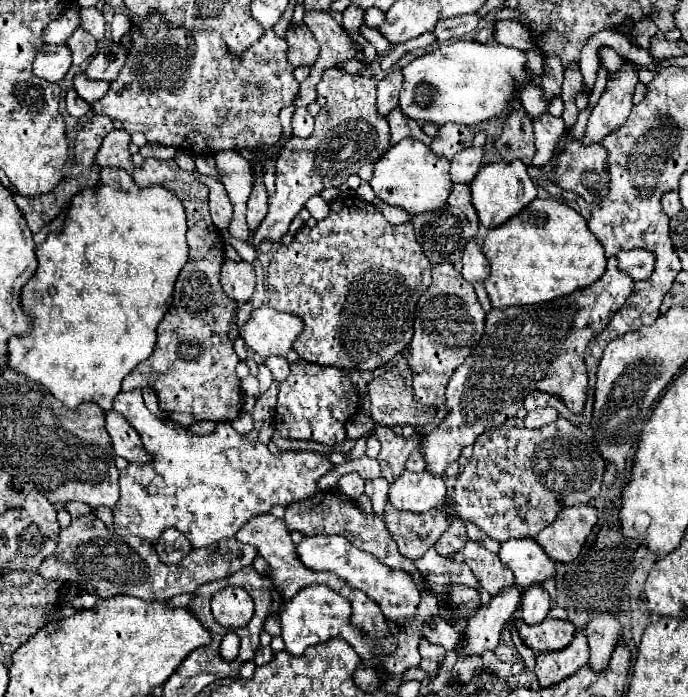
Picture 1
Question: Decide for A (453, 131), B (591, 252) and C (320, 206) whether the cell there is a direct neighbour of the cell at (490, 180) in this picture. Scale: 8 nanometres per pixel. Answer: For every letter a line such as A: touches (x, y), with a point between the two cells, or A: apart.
A: apart
B: touches (513, 215)
C: apart

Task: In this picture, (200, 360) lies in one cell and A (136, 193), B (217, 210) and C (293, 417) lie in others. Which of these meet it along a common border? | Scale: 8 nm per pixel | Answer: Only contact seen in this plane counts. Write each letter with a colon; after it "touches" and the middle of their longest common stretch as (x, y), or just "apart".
A: touches (177, 275)
B: touches (207, 200)
C: apart

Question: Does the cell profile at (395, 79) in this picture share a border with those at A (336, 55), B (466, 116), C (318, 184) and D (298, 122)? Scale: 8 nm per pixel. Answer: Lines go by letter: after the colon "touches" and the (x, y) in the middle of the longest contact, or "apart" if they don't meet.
A: apart
B: touches (400, 87)
C: touches (376, 100)
D: apart

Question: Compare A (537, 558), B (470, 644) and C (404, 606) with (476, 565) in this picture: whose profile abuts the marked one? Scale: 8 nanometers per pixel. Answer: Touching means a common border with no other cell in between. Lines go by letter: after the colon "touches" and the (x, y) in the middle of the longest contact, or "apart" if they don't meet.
A: touches (508, 567)
B: touches (502, 590)
C: apart

